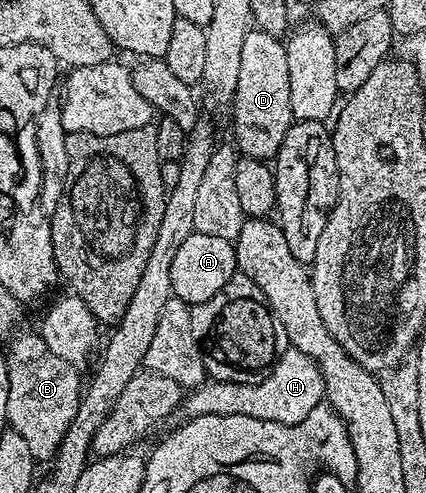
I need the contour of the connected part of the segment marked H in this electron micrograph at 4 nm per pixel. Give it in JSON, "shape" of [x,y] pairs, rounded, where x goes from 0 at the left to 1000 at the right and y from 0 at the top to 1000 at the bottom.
{"shape":[[[690,706],[648,724],[646,740],[603,779],[547,779],[488,771],[474,783],[455,785],[425,815],[432,850],[462,844],[594,844],[594,852],[631,852],[669,868],[700,868],[761,813],[758,765],[739,728]]]}

